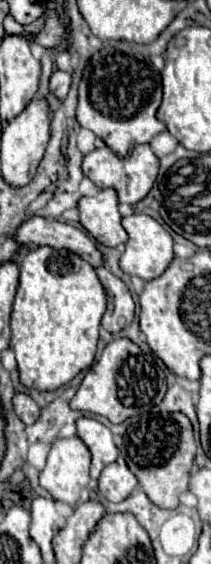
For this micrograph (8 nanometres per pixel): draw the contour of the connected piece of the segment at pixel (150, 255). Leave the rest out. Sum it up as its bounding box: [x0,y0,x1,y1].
[121,213,173,281]

